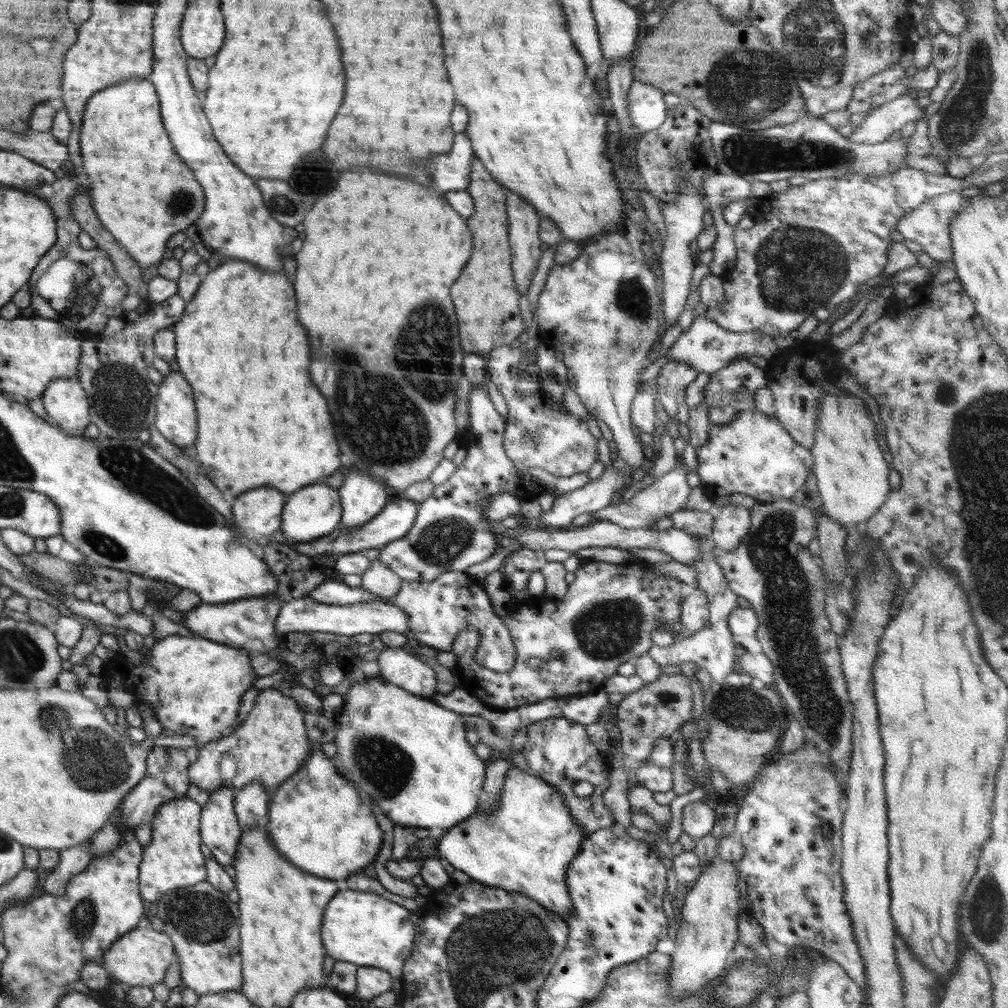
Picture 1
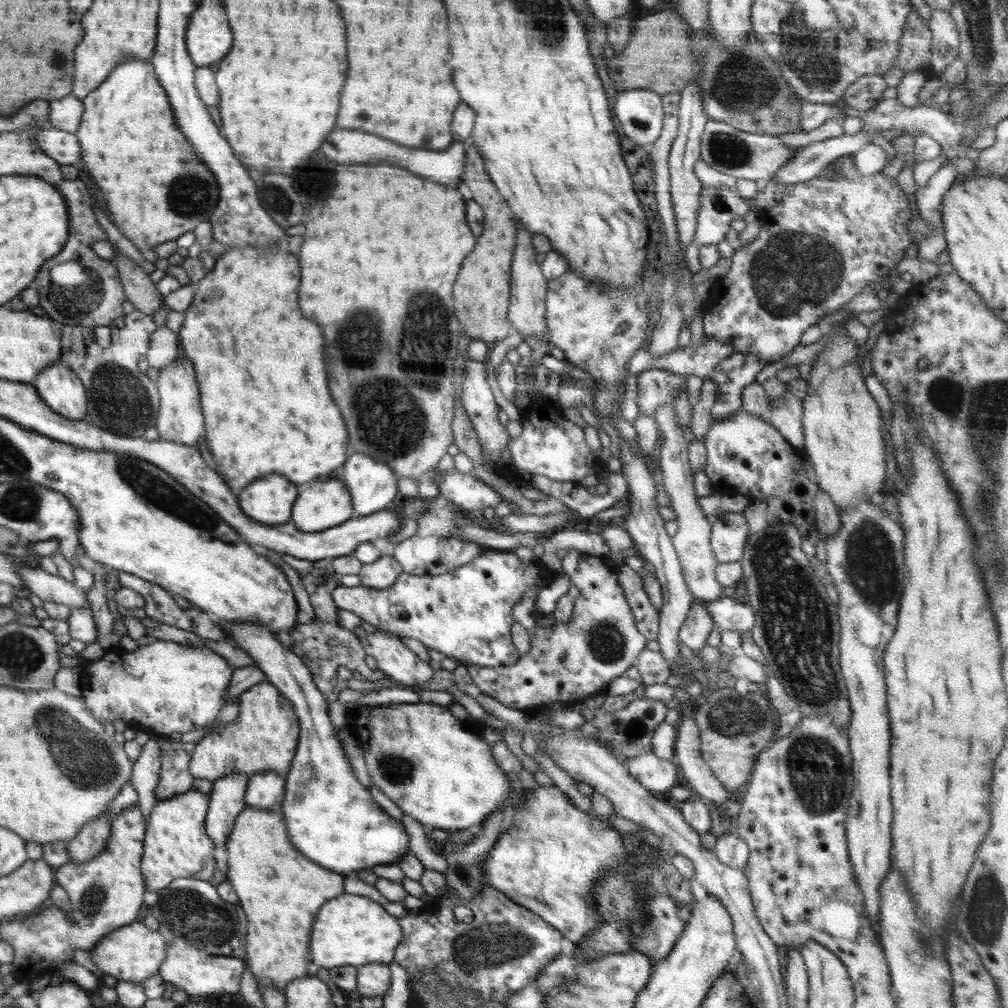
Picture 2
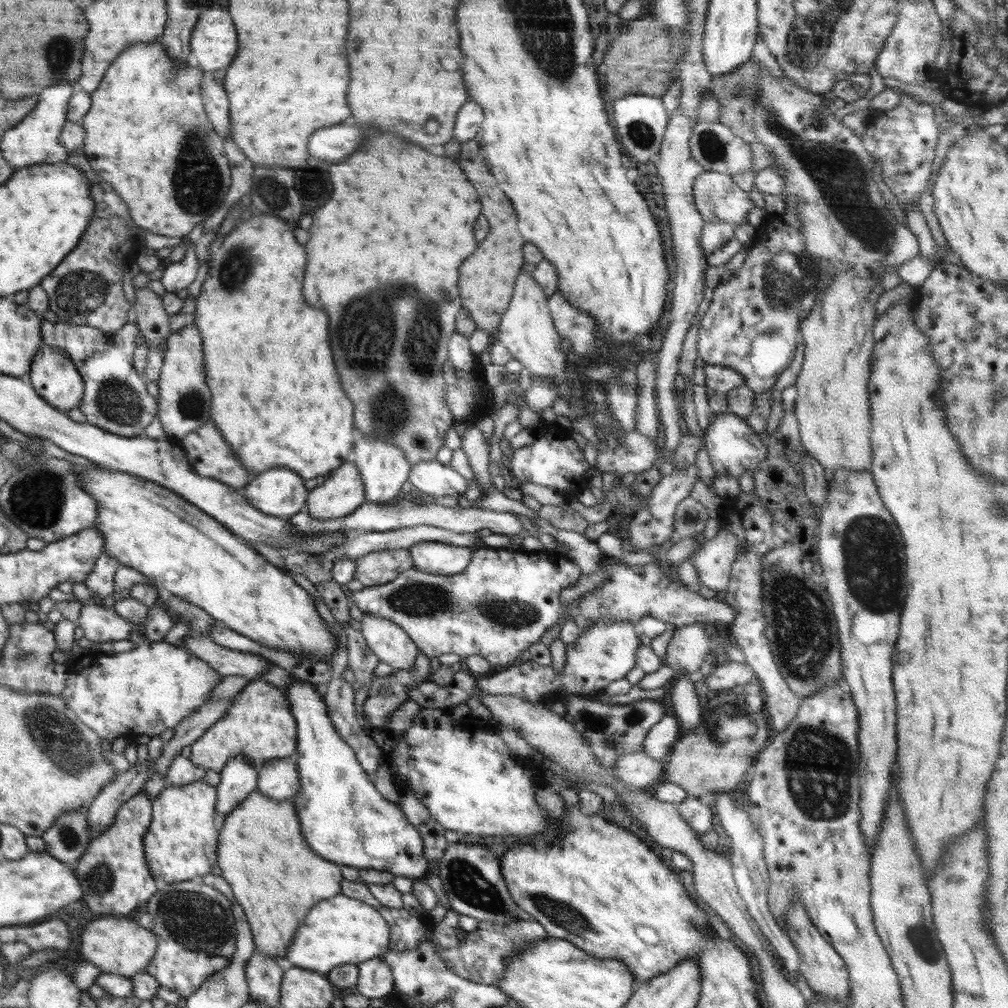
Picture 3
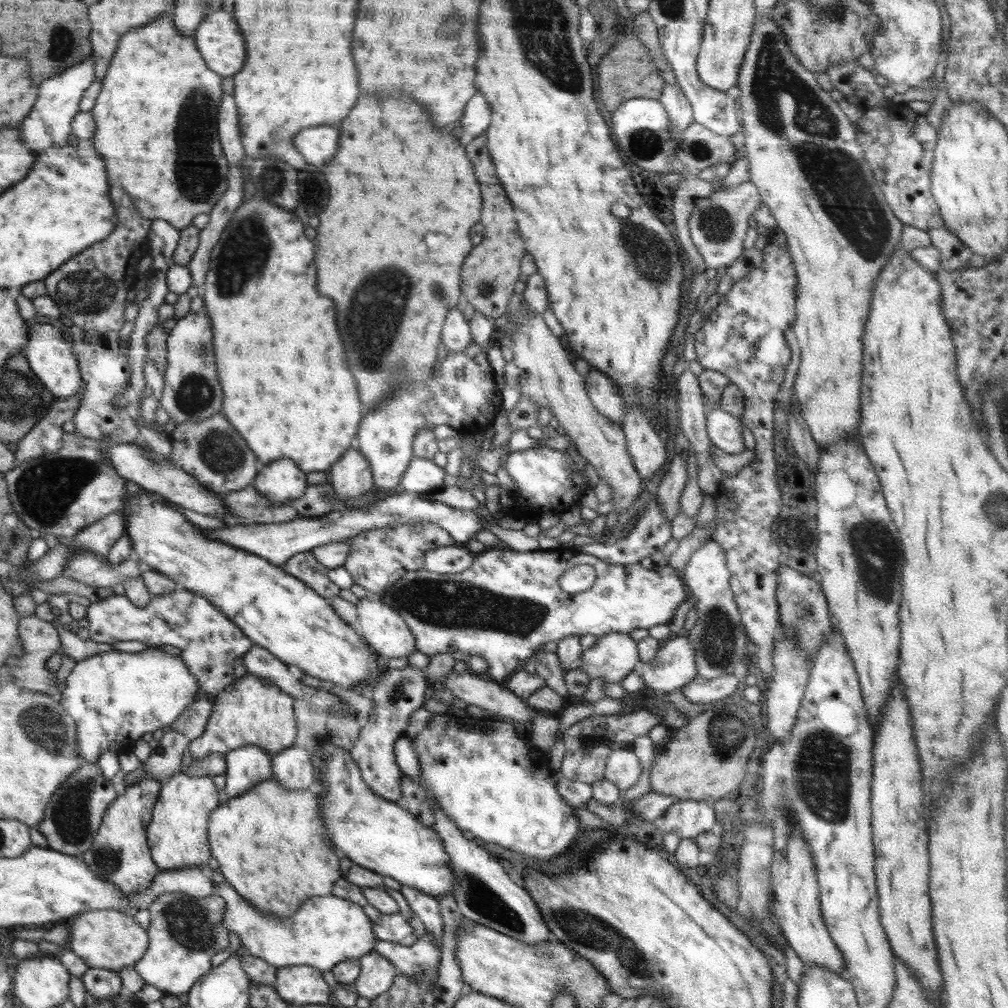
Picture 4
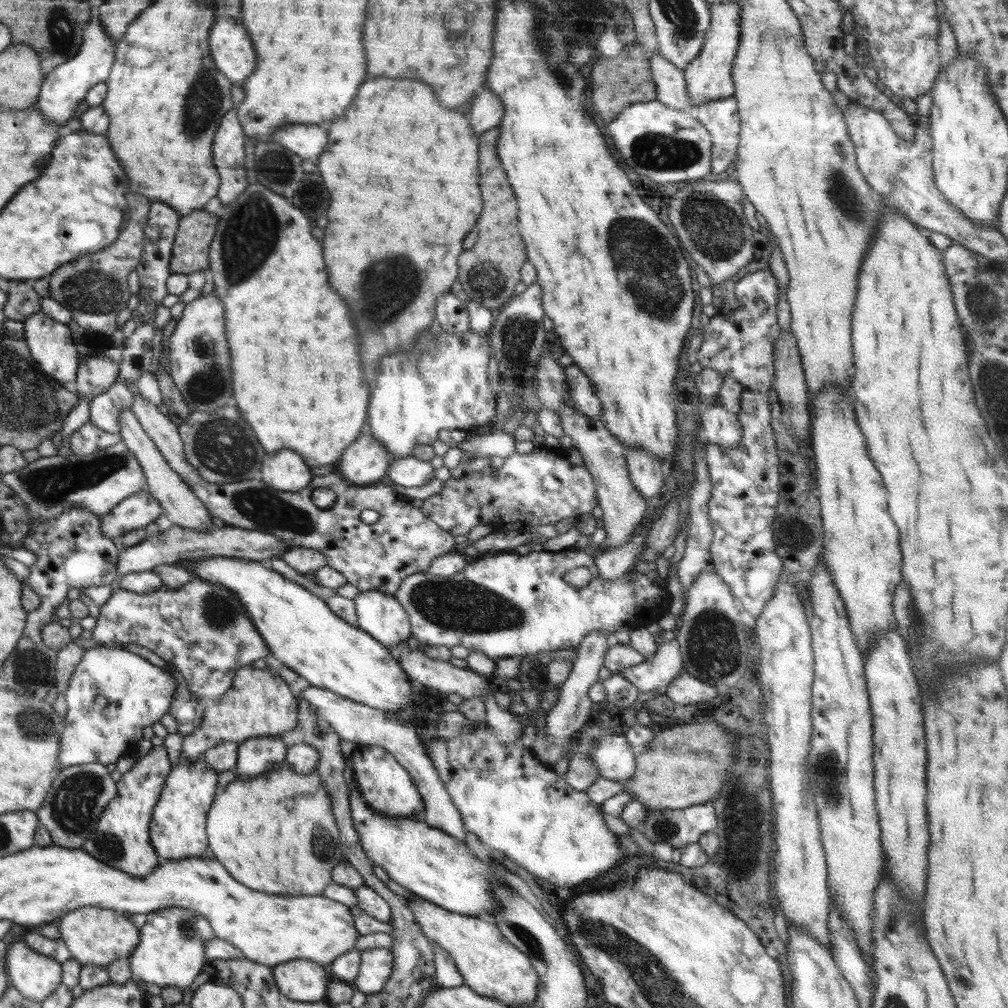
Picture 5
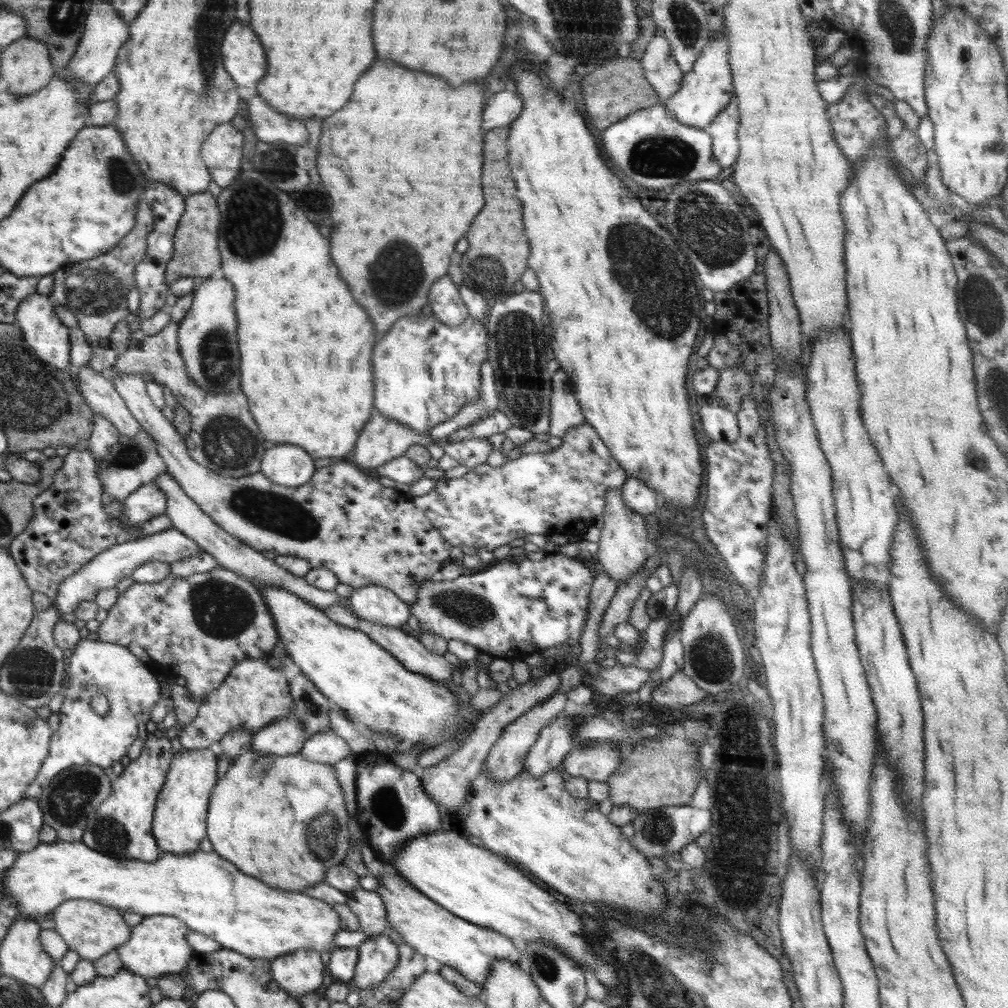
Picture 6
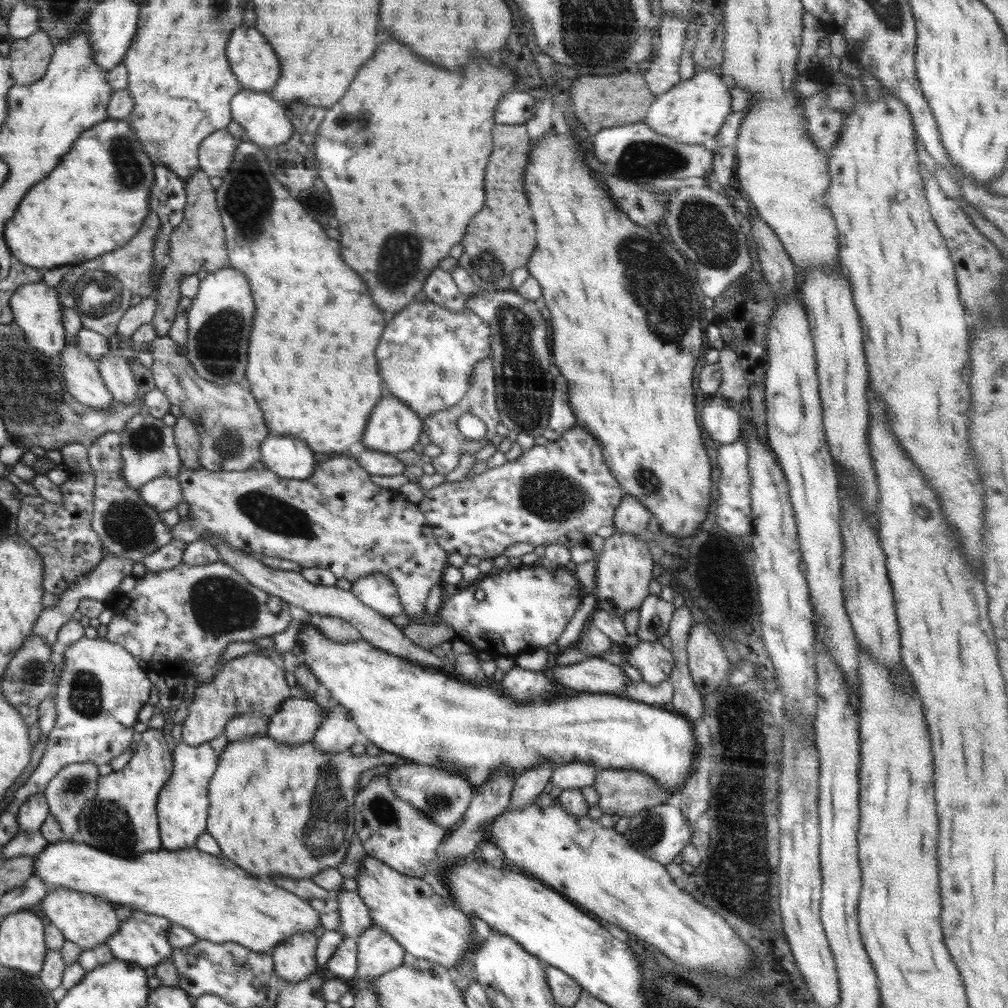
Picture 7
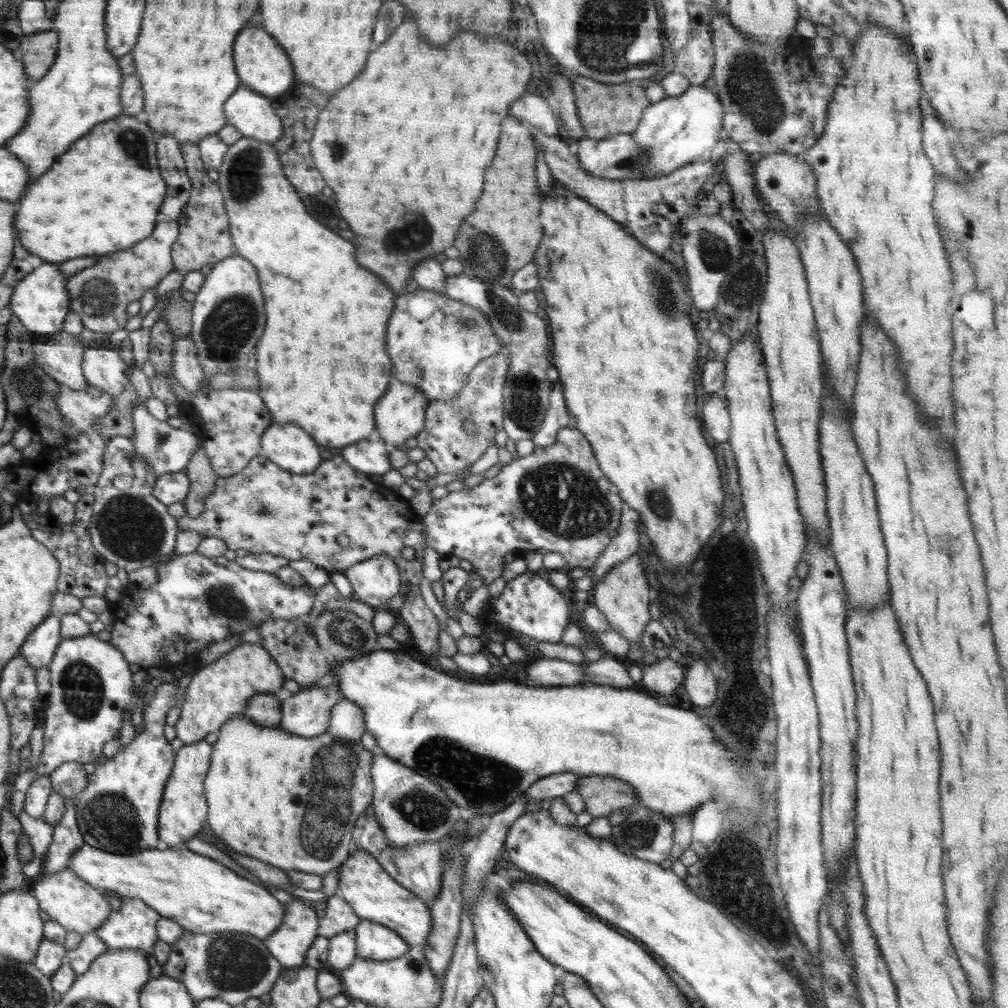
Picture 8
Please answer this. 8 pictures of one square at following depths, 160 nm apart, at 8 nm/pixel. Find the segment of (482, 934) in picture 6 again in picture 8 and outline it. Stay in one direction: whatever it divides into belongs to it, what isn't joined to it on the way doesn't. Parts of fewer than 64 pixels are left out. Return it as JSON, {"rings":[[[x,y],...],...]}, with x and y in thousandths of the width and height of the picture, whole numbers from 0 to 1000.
{"rings":[[[350,840],[335,863],[337,877],[333,888],[343,893],[355,911],[383,919],[383,922],[403,933],[406,939],[423,939],[429,922],[429,909],[426,897],[419,890],[392,874],[366,845],[358,841]]]}

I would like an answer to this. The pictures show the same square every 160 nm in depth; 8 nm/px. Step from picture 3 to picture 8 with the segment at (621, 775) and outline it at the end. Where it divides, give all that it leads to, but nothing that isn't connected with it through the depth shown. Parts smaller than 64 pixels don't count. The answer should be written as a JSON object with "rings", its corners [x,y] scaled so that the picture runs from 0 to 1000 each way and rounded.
{"rings":[[[568,766],[554,767],[545,771],[537,772],[526,779],[520,786],[523,797],[530,794],[549,793],[570,784],[574,769]]]}

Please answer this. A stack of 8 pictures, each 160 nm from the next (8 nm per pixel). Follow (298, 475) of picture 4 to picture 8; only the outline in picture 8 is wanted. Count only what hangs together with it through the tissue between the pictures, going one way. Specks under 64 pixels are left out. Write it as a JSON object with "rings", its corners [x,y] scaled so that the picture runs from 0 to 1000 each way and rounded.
{"rings":[[[290,419],[269,422],[259,436],[259,449],[272,461],[289,470],[304,471],[321,458],[316,442],[308,431]]]}

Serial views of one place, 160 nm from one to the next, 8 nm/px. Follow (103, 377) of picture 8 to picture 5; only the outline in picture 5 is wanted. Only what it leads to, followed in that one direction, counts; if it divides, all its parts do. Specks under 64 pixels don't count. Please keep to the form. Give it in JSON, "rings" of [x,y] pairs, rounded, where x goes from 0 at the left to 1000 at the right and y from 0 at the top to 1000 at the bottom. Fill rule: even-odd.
{"rings":[[[134,390],[134,398],[129,407],[139,417],[140,423],[144,426],[145,432],[157,443],[157,446],[164,453],[165,458],[181,474],[182,478],[188,483],[195,494],[203,501],[210,513],[220,516],[224,521],[235,522],[246,526],[257,526],[274,531],[280,535],[287,546],[292,543],[309,544],[316,546],[323,554],[325,563],[331,563],[337,567],[343,577],[352,581],[358,587],[375,586],[381,589],[390,590],[395,587],[397,579],[408,570],[424,566],[427,559],[439,550],[451,547],[451,532],[438,526],[427,514],[423,514],[416,504],[407,501],[406,494],[394,489],[391,484],[378,480],[377,478],[366,481],[351,481],[339,473],[339,470],[325,470],[325,472],[312,473],[310,478],[300,486],[280,487],[271,485],[260,476],[251,475],[229,480],[206,479],[196,471],[194,465],[185,457],[181,436],[179,436],[176,420],[157,407],[152,401],[137,390]],[[313,484],[327,484],[333,488],[334,494],[329,504],[315,504],[310,498],[310,487]],[[362,505],[368,505],[377,510],[375,518],[363,520],[357,515],[357,510]]]}

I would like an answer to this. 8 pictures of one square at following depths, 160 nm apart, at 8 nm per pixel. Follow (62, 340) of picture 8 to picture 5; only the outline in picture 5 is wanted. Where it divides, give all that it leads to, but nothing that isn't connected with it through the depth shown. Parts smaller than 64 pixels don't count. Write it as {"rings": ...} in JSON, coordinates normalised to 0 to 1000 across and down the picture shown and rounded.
{"rings":[[[128,406],[120,409],[118,415],[120,420],[120,428],[118,430],[120,437],[132,448],[133,452],[136,453],[137,459],[140,460],[146,478],[144,484],[160,500],[161,507],[163,508],[161,516],[167,521],[175,520],[178,523],[197,527],[207,525],[208,523],[212,524],[213,521],[210,519],[211,514],[203,504],[203,501],[195,494],[192,487],[182,478],[176,468],[168,462],[164,453],[152,438],[152,436],[145,432],[145,428],[140,423],[136,412]]]}

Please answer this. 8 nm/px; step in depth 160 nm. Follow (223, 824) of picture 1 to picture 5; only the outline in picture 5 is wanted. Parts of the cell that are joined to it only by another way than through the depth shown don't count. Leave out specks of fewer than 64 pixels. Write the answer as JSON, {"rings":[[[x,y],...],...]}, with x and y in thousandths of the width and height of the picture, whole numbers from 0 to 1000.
{"rings":[[[280,729],[250,731],[237,737],[233,760],[235,772],[250,772],[276,762],[284,755],[286,743]]]}

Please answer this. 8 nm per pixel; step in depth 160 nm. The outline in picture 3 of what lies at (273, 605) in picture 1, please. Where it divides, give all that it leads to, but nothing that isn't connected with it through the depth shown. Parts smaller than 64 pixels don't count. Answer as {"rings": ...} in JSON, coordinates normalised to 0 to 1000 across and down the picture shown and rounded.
{"rings":[[[290,674],[282,685],[289,696],[289,705],[295,717],[295,763],[298,782],[290,791],[299,817],[299,826],[305,838],[319,851],[334,858],[351,859],[355,862],[387,864],[392,869],[421,872],[425,856],[421,849],[420,831],[414,821],[404,813],[400,804],[391,796],[381,793],[371,781],[365,767],[357,760],[349,741],[335,728],[325,712],[319,688],[304,676]]]}

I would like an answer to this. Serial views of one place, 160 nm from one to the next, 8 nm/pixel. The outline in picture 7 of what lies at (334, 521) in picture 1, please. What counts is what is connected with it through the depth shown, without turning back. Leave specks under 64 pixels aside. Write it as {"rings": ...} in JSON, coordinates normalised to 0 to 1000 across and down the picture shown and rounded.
{"rings":[[[381,390],[365,416],[356,442],[379,449],[395,450],[409,445],[412,440],[418,438],[421,438],[420,418],[416,412],[396,395]]]}

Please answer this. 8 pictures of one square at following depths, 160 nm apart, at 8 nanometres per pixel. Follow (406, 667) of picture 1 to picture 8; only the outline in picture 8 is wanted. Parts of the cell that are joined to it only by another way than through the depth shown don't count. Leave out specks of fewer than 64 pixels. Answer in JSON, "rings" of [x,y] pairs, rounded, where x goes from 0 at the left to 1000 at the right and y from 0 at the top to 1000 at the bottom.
{"rings":[[[384,550],[354,558],[340,569],[349,579],[351,593],[371,604],[383,604],[388,593],[397,591],[397,566]]]}

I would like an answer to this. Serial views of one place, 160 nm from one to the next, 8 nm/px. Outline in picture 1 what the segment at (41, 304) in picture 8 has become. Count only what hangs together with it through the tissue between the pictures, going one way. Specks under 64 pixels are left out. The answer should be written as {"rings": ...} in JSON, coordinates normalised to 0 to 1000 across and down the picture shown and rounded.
{"rings":[[[55,375],[41,396],[49,418],[65,431],[81,432],[89,421],[86,393],[77,375]]]}

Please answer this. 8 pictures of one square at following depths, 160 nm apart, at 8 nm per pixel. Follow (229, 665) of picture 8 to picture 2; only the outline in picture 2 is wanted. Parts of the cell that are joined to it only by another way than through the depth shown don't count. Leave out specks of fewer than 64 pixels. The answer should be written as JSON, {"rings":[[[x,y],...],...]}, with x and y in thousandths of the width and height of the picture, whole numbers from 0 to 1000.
{"rings":[[[266,675],[243,685],[238,689],[235,713],[218,725],[204,728],[193,738],[188,756],[188,768],[192,772],[210,775],[230,765],[243,766],[248,770],[268,764],[285,768],[294,748],[298,724],[291,702],[292,699]]]}

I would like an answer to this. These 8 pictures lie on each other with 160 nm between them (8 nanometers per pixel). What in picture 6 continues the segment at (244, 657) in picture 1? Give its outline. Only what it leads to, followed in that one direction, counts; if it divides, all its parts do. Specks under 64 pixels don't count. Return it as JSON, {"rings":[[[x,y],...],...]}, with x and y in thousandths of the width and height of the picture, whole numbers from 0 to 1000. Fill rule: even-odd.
{"rings":[[[81,634],[67,651],[68,672],[65,685],[63,685],[64,693],[59,704],[60,719],[54,727],[47,754],[41,760],[37,772],[27,782],[27,789],[34,793],[54,770],[68,760],[93,758],[102,763],[113,760],[121,750],[125,750],[129,738],[137,730],[135,708],[143,704],[149,706],[159,694],[157,675],[125,641]],[[95,688],[104,688],[109,695],[107,708],[91,706],[88,696]]]}

